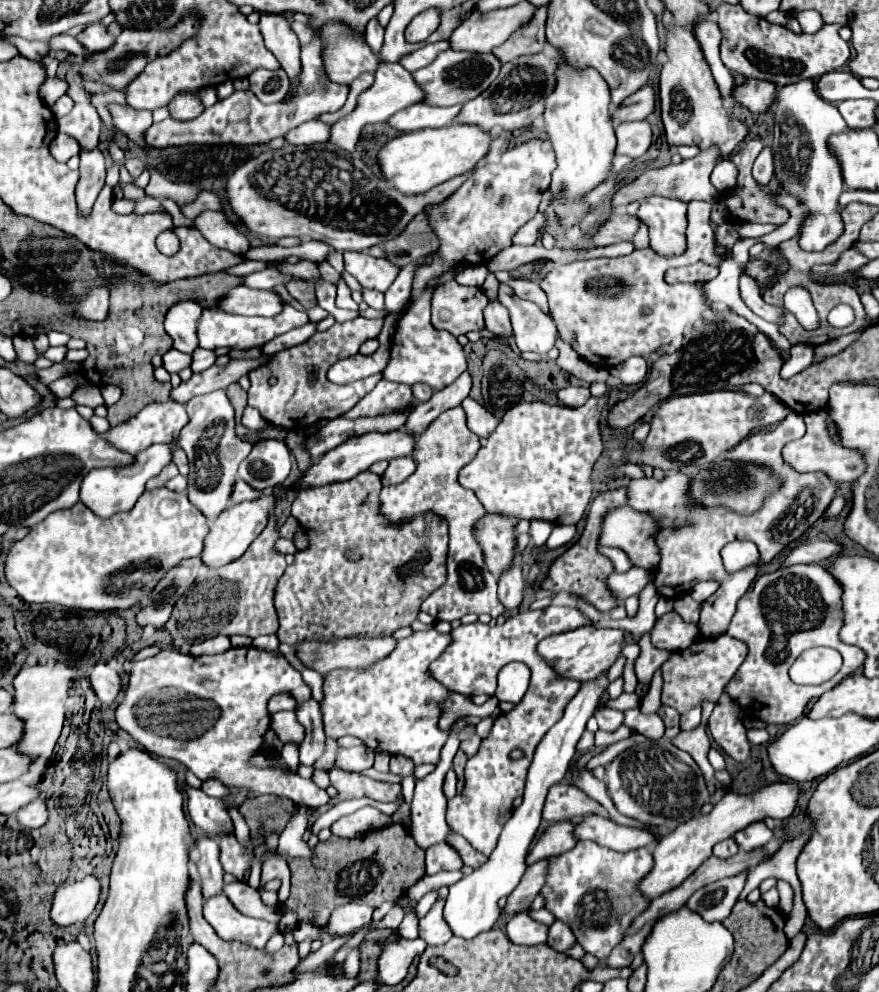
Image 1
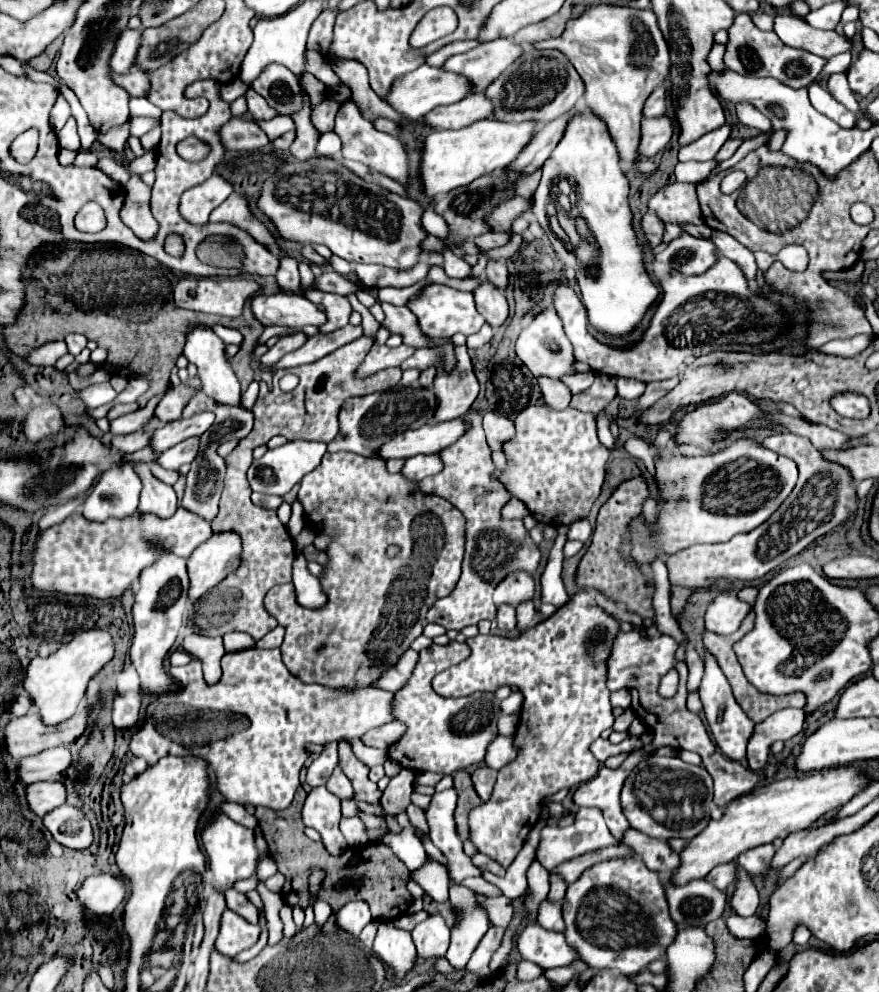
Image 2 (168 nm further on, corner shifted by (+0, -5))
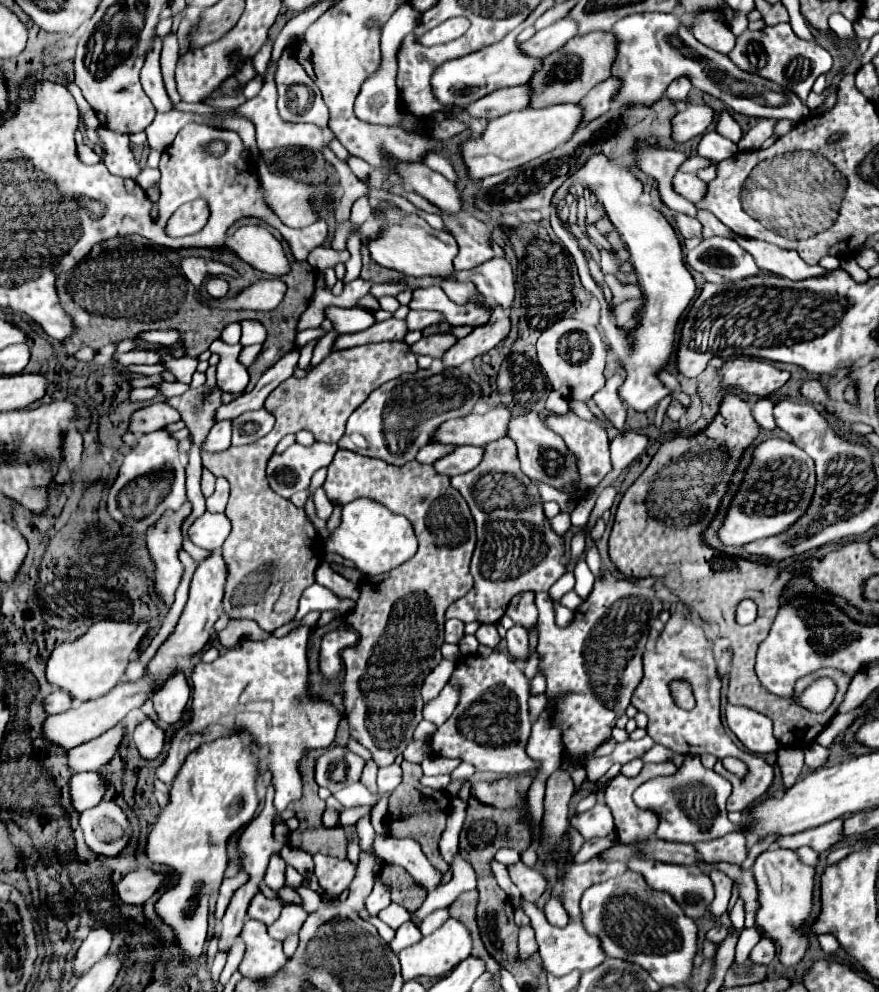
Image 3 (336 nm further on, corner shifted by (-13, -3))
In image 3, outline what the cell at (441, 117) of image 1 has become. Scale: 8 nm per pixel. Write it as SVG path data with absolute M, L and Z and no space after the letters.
M515 86L515 88L501 88L495 90L475 102L471 102L469 106L465 106L465 112L475 116L475 118L483 118L483 120L493 120L499 118L503 114L509 114L513 110L523 110L529 106L529 92L527 86Z

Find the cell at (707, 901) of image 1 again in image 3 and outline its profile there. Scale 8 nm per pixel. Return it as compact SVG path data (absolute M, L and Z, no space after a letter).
M633 858L629 864L627 864L631 870L639 872L645 876L647 884L651 884L651 888L655 890L665 890L669 892L677 902L679 906L683 908L685 916L693 918L693 920L699 920L703 916L709 916L709 906L711 906L711 900L715 898L715 890L713 890L713 884L711 884L711 878L701 872L697 866L675 866L675 864L661 864L661 862L653 862L653 860L643 860L643 858Z

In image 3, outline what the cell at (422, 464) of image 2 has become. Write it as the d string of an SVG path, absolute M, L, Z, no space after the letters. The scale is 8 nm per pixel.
M457 446L451 454L435 460L433 468L435 468L437 474L457 476L457 474L465 474L465 472L473 470L479 464L481 458L483 458L483 448Z

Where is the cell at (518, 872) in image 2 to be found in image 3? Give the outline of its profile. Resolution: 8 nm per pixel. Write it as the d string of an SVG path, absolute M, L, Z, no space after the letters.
M521 898L521 906L525 914L529 917L530 923L533 924L535 932L537 932L537 944L539 944L539 956L543 962L543 968L547 972L547 976L565 976L573 970L579 970L579 972L587 972L587 970L593 970L597 968L603 960L605 960L605 954L601 950L601 944L599 944L599 938L595 936L589 936L583 928L583 924L577 920L577 922L569 922L567 926L563 928L551 926L543 914L535 908L535 904L527 902L525 898Z

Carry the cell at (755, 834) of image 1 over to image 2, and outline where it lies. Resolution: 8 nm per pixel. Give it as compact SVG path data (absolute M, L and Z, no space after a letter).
M764 844L764 846L758 846L758 848L754 848L754 850L748 850L746 854L740 854L738 864L740 864L750 876L766 878L768 872L770 872L770 862L772 862L774 852L776 852L776 848L774 848L772 844Z

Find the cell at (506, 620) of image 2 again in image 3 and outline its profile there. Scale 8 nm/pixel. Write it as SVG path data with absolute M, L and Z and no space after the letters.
M515 624L513 628L509 628L505 640L507 640L507 650L511 658L519 660L527 654L527 630L521 624Z

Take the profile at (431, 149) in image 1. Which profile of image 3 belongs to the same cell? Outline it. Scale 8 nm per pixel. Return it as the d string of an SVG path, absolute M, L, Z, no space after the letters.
M557 104L553 108L525 108L519 112L509 112L491 120L485 128L485 134L467 138L461 144L463 164L471 180L483 180L491 174L499 174L511 168L519 168L525 162L539 158L541 154L551 152L559 144L565 144L579 126L583 110L575 104Z

